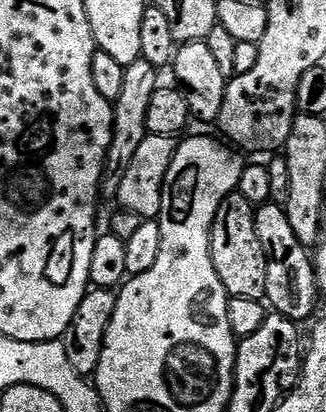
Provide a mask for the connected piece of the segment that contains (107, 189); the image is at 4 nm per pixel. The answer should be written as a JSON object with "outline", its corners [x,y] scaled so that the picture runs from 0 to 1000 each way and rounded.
{"outline":[[[426,143],[411,155],[393,158],[377,189],[377,228],[353,248],[347,267],[347,333],[340,354],[328,364],[322,386],[322,410],[310,425],[310,451],[304,459],[313,478],[356,478],[365,451],[377,442],[377,430],[390,425],[390,413],[414,383],[414,364],[442,345],[457,328],[451,316],[451,267],[463,267],[463,238],[475,238],[488,211],[488,167],[463,160],[463,150]]]}

